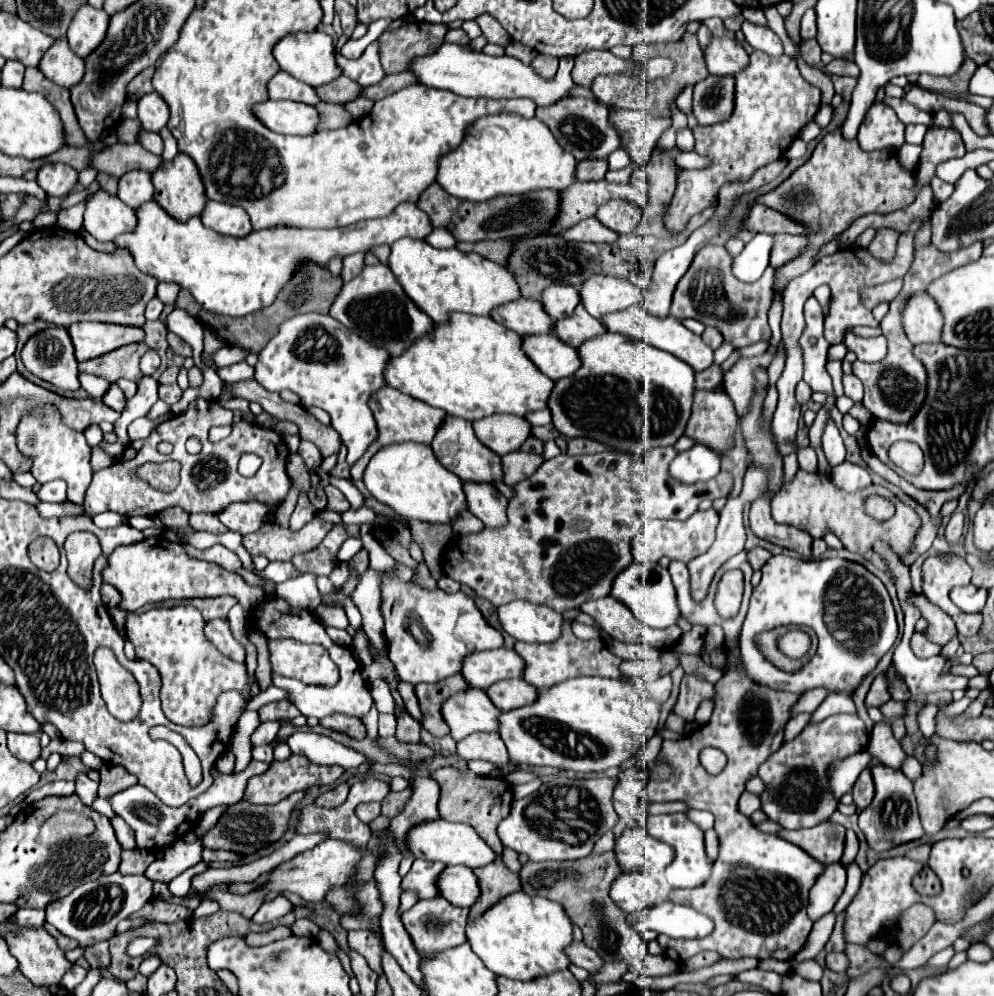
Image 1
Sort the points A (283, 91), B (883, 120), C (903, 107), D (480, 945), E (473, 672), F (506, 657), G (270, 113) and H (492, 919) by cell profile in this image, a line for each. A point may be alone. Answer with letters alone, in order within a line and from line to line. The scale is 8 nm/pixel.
A
B
C
D H
E F
G

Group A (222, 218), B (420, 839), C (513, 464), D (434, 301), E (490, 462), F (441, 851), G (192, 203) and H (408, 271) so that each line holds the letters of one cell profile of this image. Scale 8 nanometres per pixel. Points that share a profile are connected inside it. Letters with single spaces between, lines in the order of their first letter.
A
B F
C
D H
E
G

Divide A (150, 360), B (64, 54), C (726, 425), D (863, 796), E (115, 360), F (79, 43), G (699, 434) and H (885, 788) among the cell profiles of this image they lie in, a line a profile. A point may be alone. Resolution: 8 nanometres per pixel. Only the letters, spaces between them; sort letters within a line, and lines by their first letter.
A
B
C G
D
E
F
H

